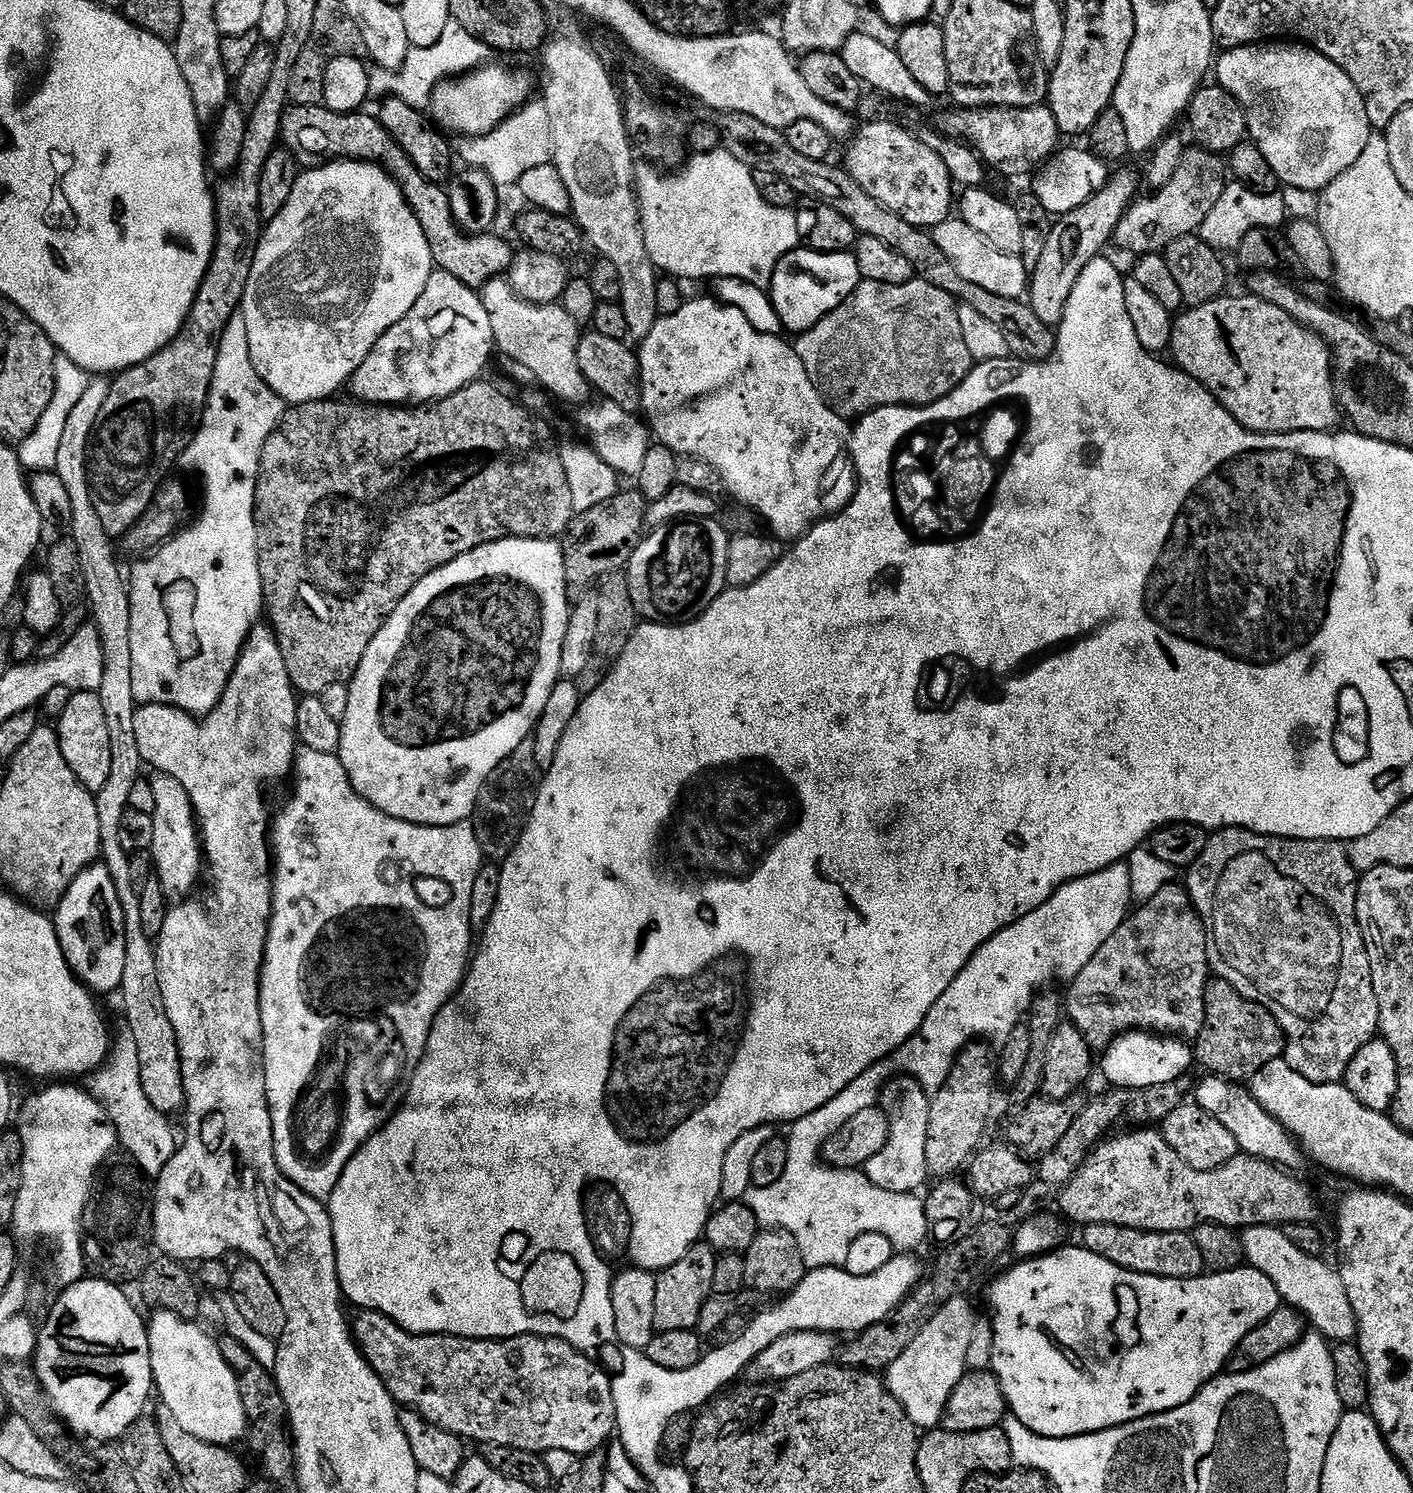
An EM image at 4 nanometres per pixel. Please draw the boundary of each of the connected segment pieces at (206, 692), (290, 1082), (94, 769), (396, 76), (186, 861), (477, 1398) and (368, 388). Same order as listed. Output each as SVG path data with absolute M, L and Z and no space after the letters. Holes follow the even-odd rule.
M236 313L230 318L226 331L219 343L218 361L215 362L214 377L211 379L211 388L208 391L208 402L201 416L201 421L193 433L191 442L185 450L182 460L190 467L197 468L204 475L204 509L199 509L198 515L183 530L176 533L166 544L161 544L155 549L154 554L149 555L141 564L136 564L130 572L130 658L134 661L134 698L137 705L165 704L171 708L181 708L190 716L203 718L213 712L222 698L222 694L228 685L228 679L236 665L236 660L248 641L249 634L257 627L259 618L265 611L264 587L262 586L262 574L258 562L258 542L256 541L256 479L260 473L260 459L265 443L270 434L280 424L286 411L286 405L280 396L270 390L261 376L258 374L250 360L250 348L247 341L246 322L243 313Z
M304 748L297 751L296 762L294 765L294 784L296 780L296 789L292 792L292 797L288 800L288 805L284 809L279 809L278 815L275 817L274 823L270 829L270 843L272 846L272 854L274 857L274 875L272 878L272 921L268 924L268 948L264 951L264 968L260 971L260 1013L262 1014L262 1030L264 1031L264 1073L266 1074L266 1098L268 1099L268 1106L272 1109L272 1125L274 1126L274 1148L276 1149L276 1157L278 1158L278 1166L284 1171L284 1176L287 1180L293 1180L294 1183L302 1189L306 1194L310 1194L316 1200L327 1202L332 1197L334 1186L338 1186L338 1178L342 1178L342 1170L346 1170L346 1166L350 1162L350 1158L354 1158L354 1154L363 1144L375 1134L377 1128L383 1128L388 1123L389 1119L396 1115L397 1110L401 1104L408 1099L408 1091L412 1085L412 1079L416 1073L416 1067L421 1058L424 1057L426 1051L426 1042L430 1042L430 1030L434 1026L434 1018L438 1018L441 1010L448 1005L448 1001L455 996L456 991L460 988L461 982L464 977L468 975L470 967L470 957L474 952L474 929L470 922L470 894L474 891L474 878L478 878L478 870L482 867L482 853L479 838L477 836L477 829L471 828L471 823L465 822L462 824L451 824L450 826L442 826L441 828L428 828L424 824L411 824L410 822L402 822L401 820L391 820L390 817L384 812L380 812L370 802L366 802L354 790L354 786L350 782L350 778L346 774L346 770L342 766L339 755L330 752L319 752L318 750L310 750ZM322 1048L328 1048L328 1060L334 1060L334 1064L338 1064L340 1068L340 1080L344 1082L370 1082L373 1086L354 1086L352 1088L352 1096L350 1096L350 1112L348 1118L344 1120L346 1130L342 1134L342 1142L339 1146L334 1146L331 1150L330 1158L326 1160L327 1168L320 1168L320 1172L308 1172L308 1168L300 1168L300 1164L296 1164L296 1160L292 1160L292 1144L288 1144L288 1136L286 1135L287 1116L290 1115L290 1106L293 1104L296 1093L301 1092L302 1078L305 1077L305 1070L308 1066L308 1061L315 1052L320 1052ZM360 1048L386 1048L390 1050L392 1058L382 1060L382 1064L368 1064L360 1058Z
M99 692L72 693L66 710L58 717L58 735L66 766L74 770L87 792L100 792L110 779L110 730L106 727L106 713L102 710Z
M455 22L446 26L442 36L429 48L411 47L406 54L405 62L398 70L385 70L378 67L371 69L368 86L377 97L396 96L402 102L421 110L427 109L432 102L432 91L442 81L464 75L473 68L481 67L490 60L490 49L481 40L471 36L467 30Z
M163 774L151 777L154 788L154 842L150 857L156 863L154 876L160 880L164 891L176 898L184 898L196 884L196 875L202 872L202 845L196 823L196 811L192 809L190 796L182 790L182 782Z
M360 1310L355 1314L357 1316L354 1316L350 1324L352 1336L360 1348L360 1353L364 1355L366 1362L374 1370L374 1374L382 1378L386 1390L395 1398L397 1405L422 1413L430 1422L442 1426L442 1430L452 1432L465 1441L477 1440L480 1446L497 1444L539 1454L550 1450L566 1450L576 1458L583 1458L589 1456L591 1452L601 1451L613 1439L617 1431L612 1380L597 1361L590 1359L587 1354L570 1346L564 1340L555 1340L553 1336L512 1336L509 1340L468 1340L464 1336L417 1334L407 1332L401 1324L395 1324L389 1316L383 1316L380 1312Z
M439 270L433 271L432 277L430 278L430 282L426 282L426 290L422 290L422 298L418 298L418 302L414 302L414 307L410 310L410 314L406 314L406 318L402 318L402 322L398 322L394 326L390 326L390 330L386 330L386 334L382 334L382 338L378 338L378 342L374 346L374 350L368 355L366 358L366 362L362 362L362 366L358 366L358 370L355 374L353 374L352 379L350 381L350 389L352 388L351 395L355 397L357 401L366 403L366 404L379 404L381 406L415 406L417 404L430 404L435 401L441 400L442 398L446 398L450 394L454 394L458 390L462 390L467 386L467 384L471 384L473 382L479 381L481 379L480 371L483 370L484 367L488 364L488 359L491 358L493 352L494 356L494 345L492 342L492 331L490 330L490 314L486 314L486 306L480 301L480 293L477 289L467 288L465 284L462 282L458 282L458 278L454 278L454 274L446 274L445 272L441 272Z

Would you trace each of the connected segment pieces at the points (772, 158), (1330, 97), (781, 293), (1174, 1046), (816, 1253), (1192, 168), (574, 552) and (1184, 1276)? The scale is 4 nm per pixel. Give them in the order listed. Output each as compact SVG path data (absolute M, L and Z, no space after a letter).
M722 112L715 117L714 123L720 130L721 145L727 152L734 154L734 158L738 158L738 162L742 162L753 172L770 170L770 174L778 174L783 180L790 182L790 186L795 190L797 197L809 196L812 202L819 202L838 210L838 214L844 215L849 222L854 222L860 236L878 238L881 242L886 242L890 246L890 250L898 250L898 254L910 258L919 279L930 282L930 286L938 286L938 290L946 290L946 294L950 294L960 304L974 306L974 310L978 310L978 314L990 318L993 326L1002 329L1002 335L1006 337L1006 343L1009 344L1012 356L1015 359L1029 362L1036 359L1044 360L1049 357L1049 350L1056 348L1056 332L1048 328L1046 322L1041 322L1038 319L1038 314L1034 314L1034 310L1027 302L1023 299L1002 298L1002 294L990 294L990 290L982 290L982 286L974 286L974 282L966 282L966 278L962 278L962 274L958 274L958 270L954 270L950 258L946 258L946 254L942 254L942 250L938 250L938 242L934 242L931 231L910 226L910 222L906 222L906 218L902 218L898 214L894 214L894 210L882 206L882 202L878 202L878 198L870 198L870 194L866 194L866 190L862 190L862 186L858 186L858 182L854 182L854 178L848 173L847 167L840 165L839 168L838 165L832 164L833 162L828 160L805 158L804 155L796 153L791 148L790 142L786 142L781 129L766 126L766 122L758 122L758 118L750 118L750 114Z
M1250 44L1246 48L1227 49L1224 57L1215 61L1215 83L1225 88L1242 106L1251 143L1262 150L1281 185L1323 193L1338 174L1346 174L1346 170L1358 162L1362 150L1366 150L1366 142L1370 142L1374 134L1370 118L1366 118L1366 102L1362 102L1358 86L1350 82L1348 75L1316 49L1307 46L1268 47L1272 46Z
M807 246L786 254L774 270L770 295L778 318L789 333L810 330L830 310L842 306L860 285L858 262L852 252L813 252Z
M1125 1032L1119 1036L1108 1048L1103 1049L1104 1061L1099 1061L1098 1068L1104 1071L1113 1089L1131 1088L1143 1090L1174 1084L1181 1079L1180 1076L1188 1067L1193 1067L1194 1052L1183 1039L1157 1034L1155 1032Z
M1141 846L1128 857L1126 863L1111 864L1110 866L1106 866L1106 870L1098 870L1089 876L1083 876L1077 880L1068 881L1068 883L1063 884L1046 903L1042 906L1038 906L1038 910L1026 914L1020 920L1016 920L1010 926L1003 928L998 934L991 936L991 938L972 955L970 962L956 975L954 982L950 982L946 994L942 994L942 998L938 998L938 1002L934 1002L934 1006L930 1010L930 1014L926 1014L922 1026L897 1052L890 1053L884 1060L879 1060L874 1066L870 1066L870 1070L866 1070L866 1074L858 1074L858 1078L854 1078L854 1082L850 1082L850 1086L846 1086L846 1090L842 1090L842 1094L836 1095L835 1098L830 1098L830 1102L826 1102L826 1106L818 1106L818 1110L814 1110L814 1114L806 1114L791 1125L792 1133L787 1133L786 1136L788 1149L790 1150L790 1159L786 1161L786 1174L782 1174L782 1178L778 1178L778 1182L774 1182L774 1186L766 1186L765 1188L751 1187L748 1189L746 1203L758 1223L765 1229L781 1228L783 1232L794 1234L798 1246L804 1251L804 1264L809 1270L814 1268L843 1268L846 1257L850 1254L850 1246L854 1246L854 1238L858 1238L862 1234L882 1234L886 1238L890 1238L893 1249L895 1249L897 1253L915 1253L917 1251L915 1248L918 1247L923 1240L927 1241L929 1239L924 1200L921 1199L919 1195L911 1192L887 1192L886 1190L882 1190L878 1186L874 1186L870 1182L870 1178L864 1175L863 1171L855 1168L834 1168L826 1166L822 1159L824 1144L827 1140L832 1138L835 1132L842 1130L842 1126L846 1126L846 1122L850 1122L850 1118L854 1118L854 1114L862 1114L862 1110L870 1110L871 1108L877 1107L877 1105L881 1103L884 1095L884 1087L888 1085L889 1080L897 1076L910 1076L924 1087L925 1092L929 1094L936 1093L946 1082L946 1078L950 1078L950 1070L954 1066L954 1062L960 1057L960 1052L963 1048L967 1048L969 1044L979 1041L981 1038L988 1042L1004 1041L1015 1028L1021 1027L1022 1021L1027 1017L1028 1009L1031 1008L1033 1000L1036 999L1041 989L1051 985L1048 984L1051 980L1071 982L1076 979L1078 974L1082 974L1082 966L1086 966L1086 962L1090 962L1090 958L1094 958L1094 954L1098 954L1098 950L1102 950L1106 938L1110 938L1110 934L1114 934L1114 930L1118 930L1118 926L1122 926L1122 922L1128 919L1130 909L1133 907L1132 892L1137 896L1137 901L1143 902L1154 898L1154 894L1158 894L1158 890L1162 890L1166 885L1173 883L1173 880L1174 870L1170 866L1166 866L1166 862L1161 862L1159 858L1154 858L1154 854L1148 851L1147 847Z
M1189 147L1178 170L1174 170L1174 178L1170 178L1170 182L1166 182L1166 186L1155 194L1148 194L1152 196L1141 195L1133 200L1126 214L1122 214L1114 235L1115 247L1120 247L1124 252L1133 252L1133 257L1139 258L1155 252L1163 253L1170 242L1178 242L1178 238L1197 235L1222 197L1225 185L1225 161L1205 148Z
M621 490L614 498L606 498L598 506L585 512L577 512L562 540L564 569L569 589L588 588L597 582L619 573L628 565L634 550L646 535L644 519L649 501L638 490Z
M1086 1224L1083 1225L1082 1232L1083 1247L1098 1254L1098 1258L1106 1258L1106 1262L1114 1262L1114 1266L1119 1268L1175 1280L1189 1280L1195 1276L1205 1275L1206 1265L1202 1258L1202 1250L1198 1250L1194 1238L1189 1233L1147 1232L1113 1224Z

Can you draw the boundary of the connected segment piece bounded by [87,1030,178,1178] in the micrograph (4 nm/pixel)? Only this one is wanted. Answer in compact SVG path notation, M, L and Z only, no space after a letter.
M127 1030L121 1031L121 1036L115 1037L104 1067L99 1069L92 1079L87 1081L88 1088L96 1092L97 1098L104 1103L104 1108L108 1111L117 1134L120 1135L120 1144L124 1147L121 1149L131 1156L145 1176L159 1176L166 1162L170 1162L170 1158L176 1153L178 1136L172 1133L172 1128L168 1125L169 1117L159 1112L150 1102L150 1098L146 1098L146 1090L142 1090L138 1070L138 1046L134 1046L134 1038Z

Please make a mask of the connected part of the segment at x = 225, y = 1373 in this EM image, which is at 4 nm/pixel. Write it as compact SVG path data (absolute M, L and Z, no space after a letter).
M156 1310L151 1314L153 1315L152 1320L150 1316L147 1325L152 1383L158 1396L160 1392L161 1398L164 1399L161 1400L163 1407L168 1408L170 1414L174 1414L174 1418L178 1418L182 1430L194 1434L194 1438L202 1442L232 1446L235 1440L240 1440L243 1436L245 1439L249 1426L246 1410L242 1406L242 1394L238 1390L236 1373L232 1371L226 1358L222 1358L219 1343L215 1339L211 1340L199 1328L199 1323L182 1320L178 1314L163 1310Z

